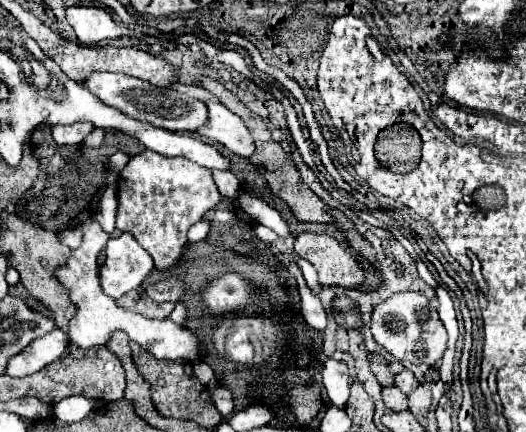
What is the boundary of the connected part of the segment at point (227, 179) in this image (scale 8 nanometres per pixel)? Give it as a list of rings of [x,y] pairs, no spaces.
[[[211,169],[211,172],[213,172],[213,178],[215,178],[215,184],[220,194],[229,200],[233,200],[237,196],[237,192],[241,190],[237,176],[229,170]]]

